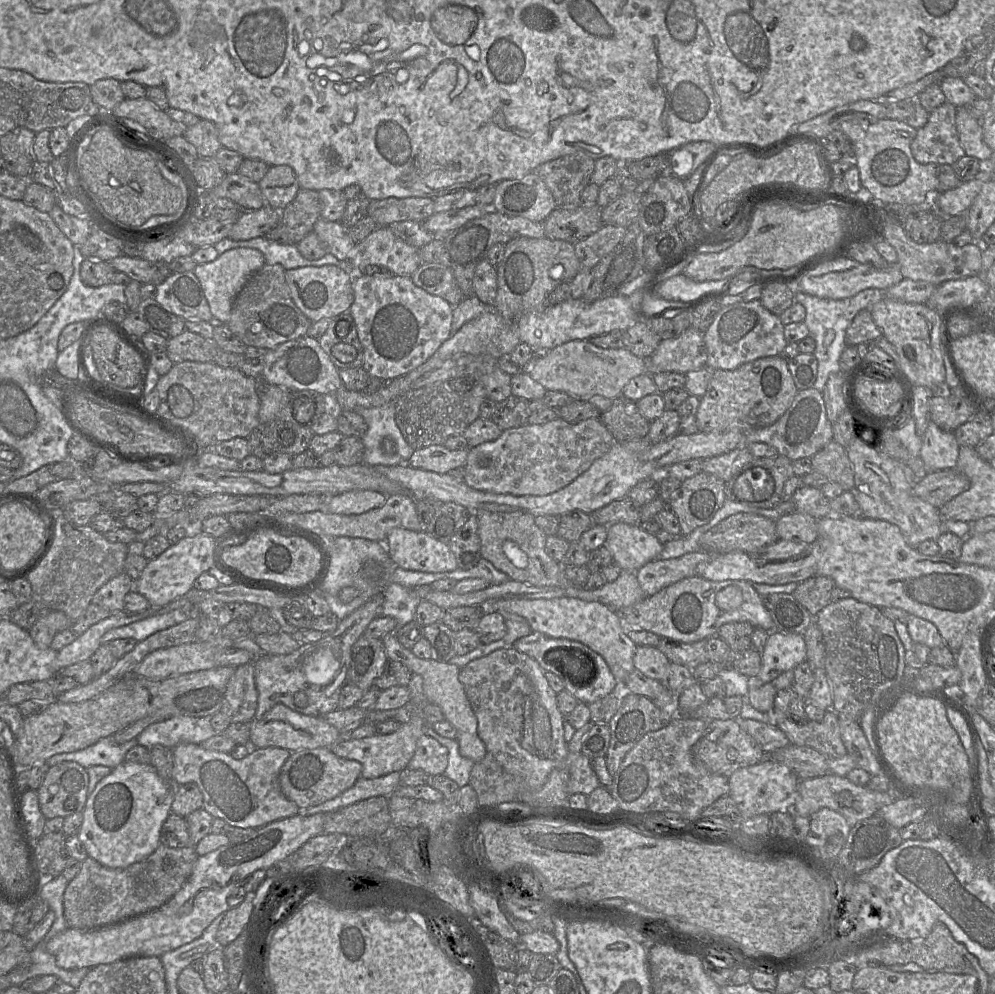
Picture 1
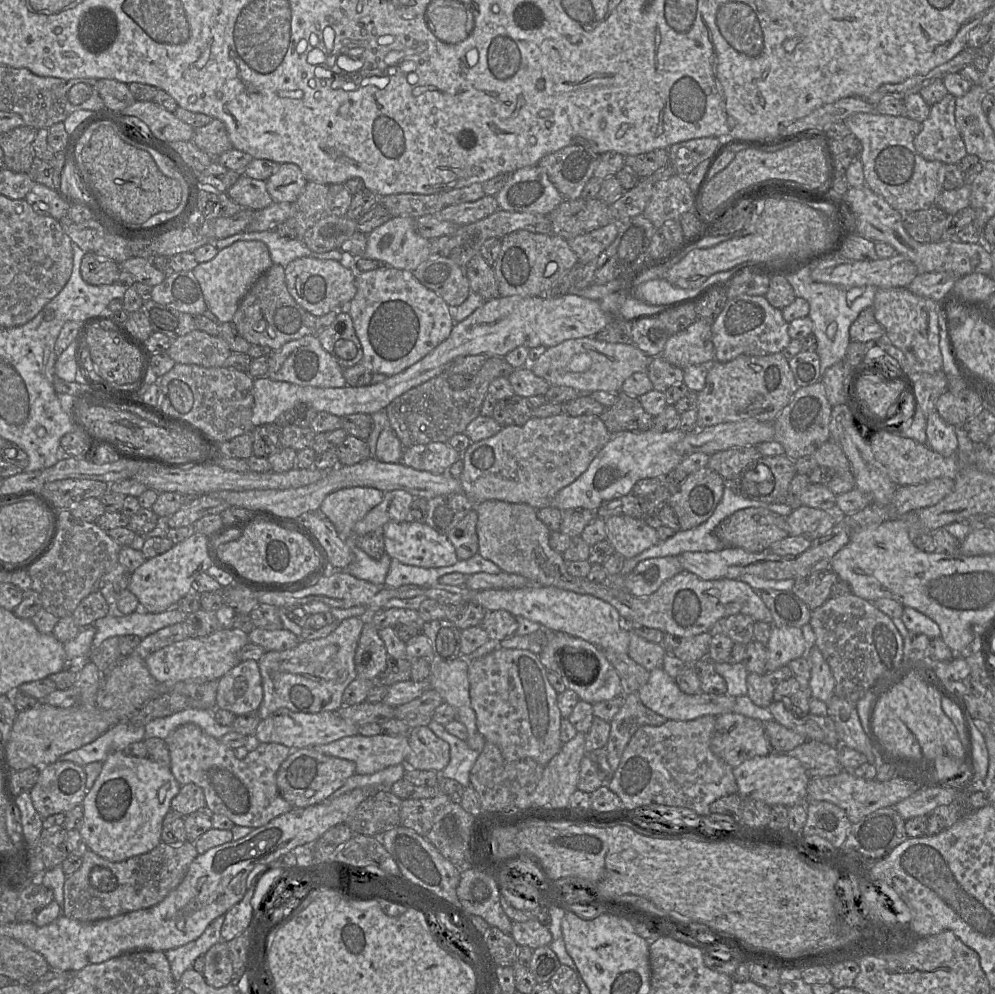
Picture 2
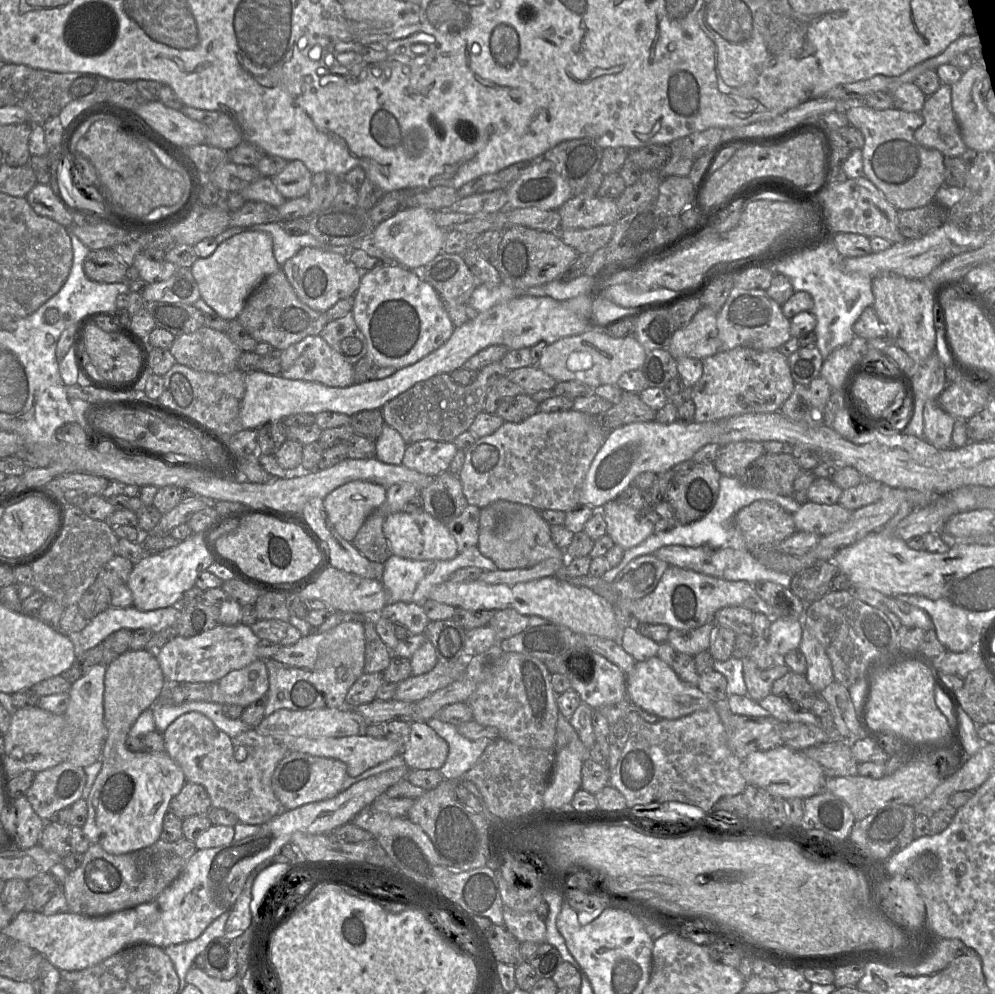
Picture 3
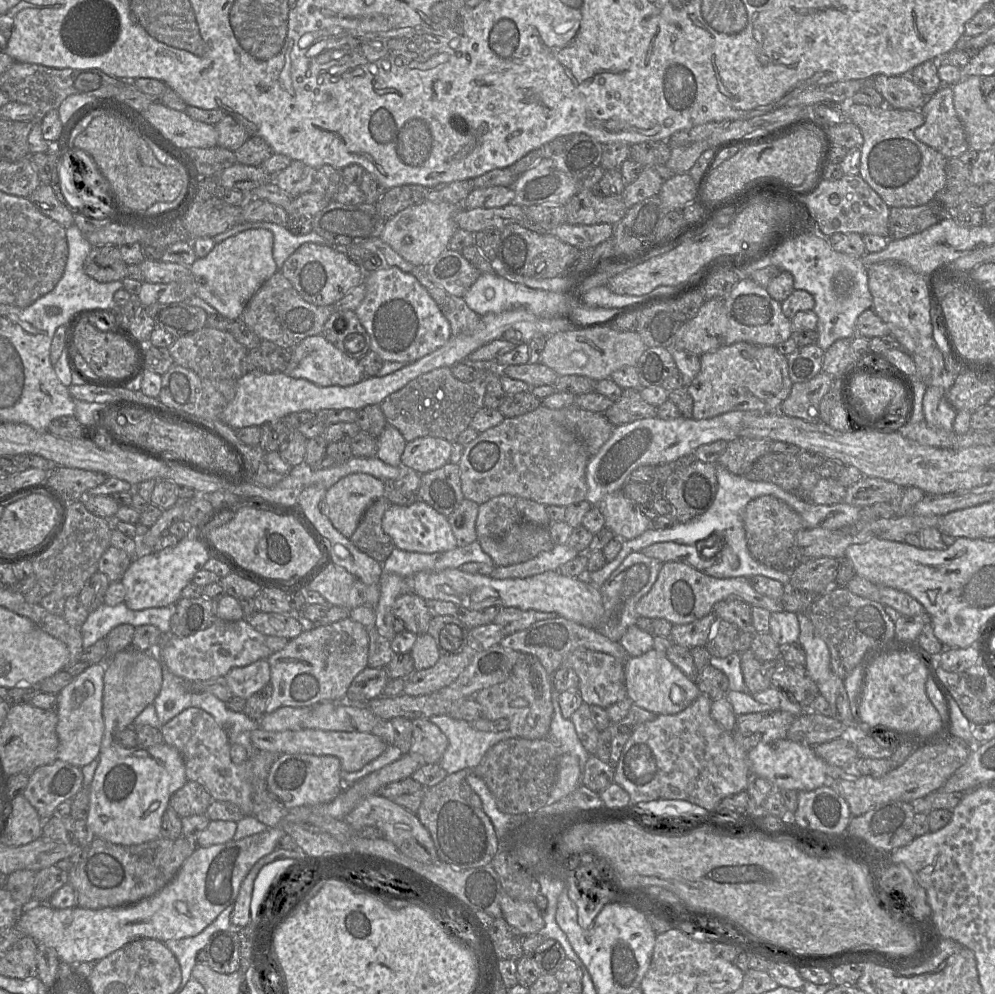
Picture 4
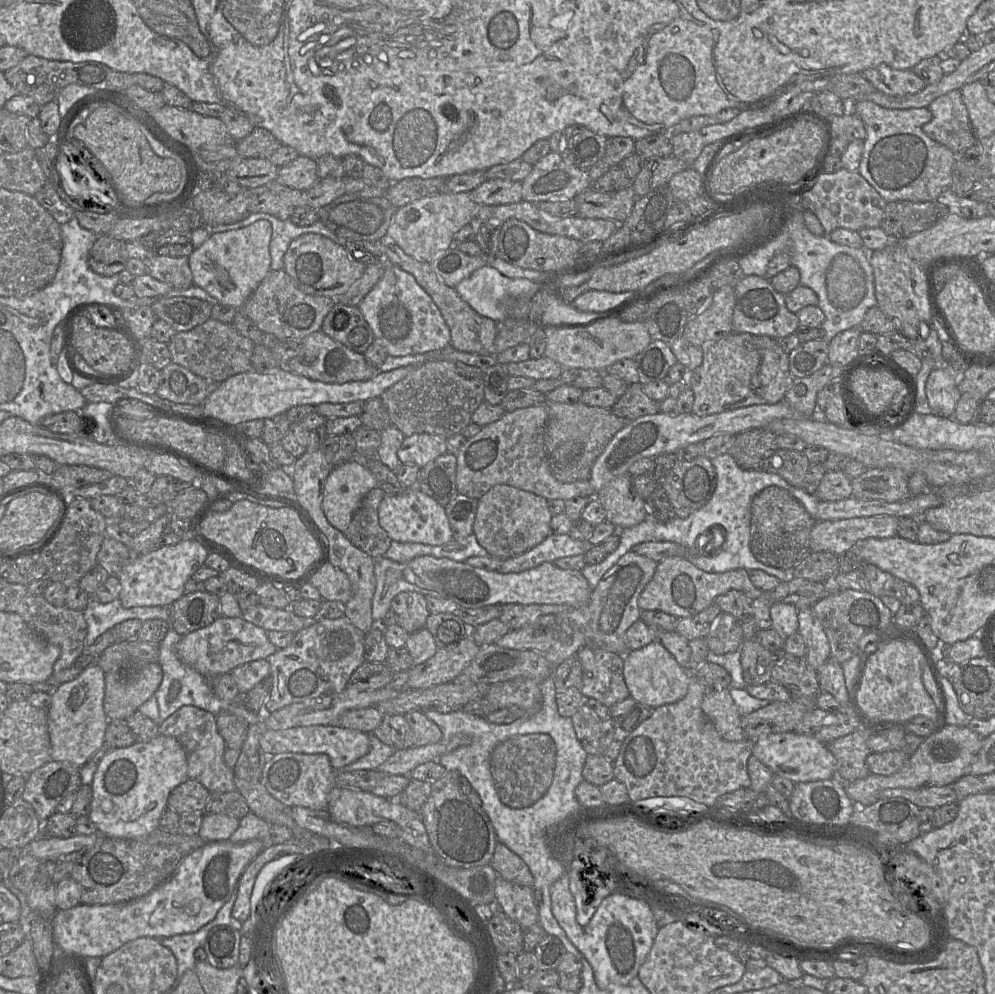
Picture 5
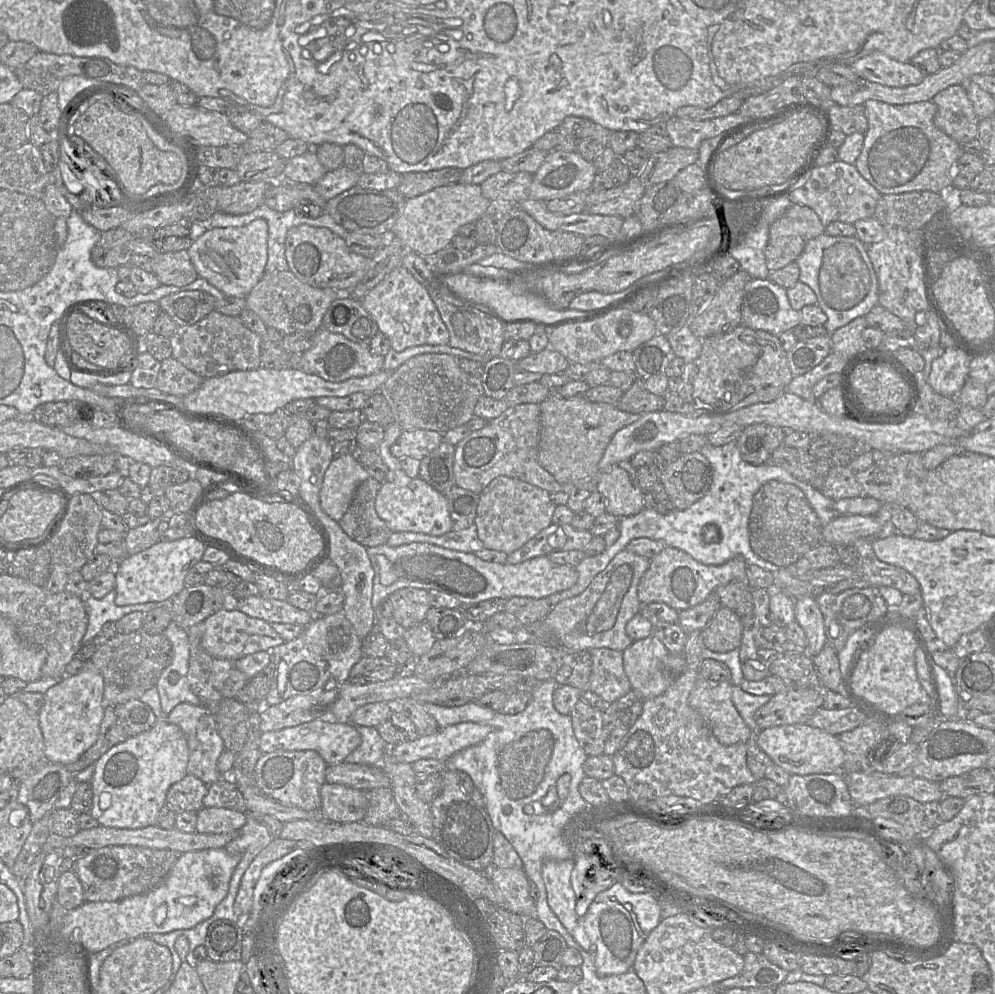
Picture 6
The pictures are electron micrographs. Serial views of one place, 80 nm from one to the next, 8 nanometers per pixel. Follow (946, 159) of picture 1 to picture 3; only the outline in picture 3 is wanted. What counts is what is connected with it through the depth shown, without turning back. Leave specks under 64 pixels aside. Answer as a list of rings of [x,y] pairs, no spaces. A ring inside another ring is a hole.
[[[942,84],[931,96],[927,96],[921,110],[923,125],[915,131],[915,139],[925,148],[940,151],[946,158],[961,158],[968,150],[963,141],[959,124],[952,107],[952,90],[949,85]]]

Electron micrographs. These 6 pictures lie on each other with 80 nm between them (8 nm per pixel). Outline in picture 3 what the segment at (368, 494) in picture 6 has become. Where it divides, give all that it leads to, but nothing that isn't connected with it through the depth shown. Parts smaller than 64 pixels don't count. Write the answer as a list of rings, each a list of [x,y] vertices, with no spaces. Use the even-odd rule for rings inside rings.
[[[381,510],[374,511],[357,532],[352,545],[371,563],[383,564],[392,554],[383,533],[386,514]]]

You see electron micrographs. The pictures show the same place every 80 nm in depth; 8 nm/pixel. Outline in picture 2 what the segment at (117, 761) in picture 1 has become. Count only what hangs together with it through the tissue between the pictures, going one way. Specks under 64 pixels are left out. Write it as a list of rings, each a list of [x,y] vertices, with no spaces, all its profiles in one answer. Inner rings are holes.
[[[122,721],[93,742],[60,756],[58,761],[73,762],[81,767],[93,762],[104,763],[110,753],[123,751],[129,744],[144,741],[144,727]]]

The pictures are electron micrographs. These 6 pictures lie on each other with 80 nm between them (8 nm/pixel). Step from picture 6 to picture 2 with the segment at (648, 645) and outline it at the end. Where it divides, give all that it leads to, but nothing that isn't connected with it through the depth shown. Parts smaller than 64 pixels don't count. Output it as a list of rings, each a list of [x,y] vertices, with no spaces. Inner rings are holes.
[[[657,668],[649,672],[647,683],[637,692],[642,703],[655,713],[668,720],[690,721],[702,716],[714,716],[733,712],[735,698],[728,695],[713,695],[700,692],[699,694],[688,695],[683,693],[675,679],[671,678],[663,668]]]

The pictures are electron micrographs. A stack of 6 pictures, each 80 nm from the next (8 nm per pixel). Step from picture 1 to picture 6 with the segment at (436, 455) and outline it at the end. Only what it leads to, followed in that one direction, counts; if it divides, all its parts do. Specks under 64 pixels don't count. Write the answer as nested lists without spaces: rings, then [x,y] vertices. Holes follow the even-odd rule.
[[[402,430],[391,446],[390,452],[396,457],[413,457],[422,460],[443,441],[443,434],[433,430]]]

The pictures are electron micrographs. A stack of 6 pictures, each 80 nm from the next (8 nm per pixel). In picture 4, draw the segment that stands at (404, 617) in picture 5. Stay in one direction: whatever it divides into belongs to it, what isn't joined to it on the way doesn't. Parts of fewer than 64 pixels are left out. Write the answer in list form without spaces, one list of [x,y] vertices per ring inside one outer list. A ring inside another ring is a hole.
[[[404,593],[397,597],[392,607],[395,617],[403,621],[405,629],[416,635],[427,633],[431,615],[426,601],[414,593]]]

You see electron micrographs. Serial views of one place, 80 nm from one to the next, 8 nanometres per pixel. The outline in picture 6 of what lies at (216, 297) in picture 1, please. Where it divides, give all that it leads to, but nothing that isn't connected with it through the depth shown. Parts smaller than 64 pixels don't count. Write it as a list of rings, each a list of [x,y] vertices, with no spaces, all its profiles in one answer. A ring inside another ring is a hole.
[[[257,219],[242,227],[211,228],[188,249],[199,277],[226,296],[246,298],[265,274],[267,264],[268,223]]]

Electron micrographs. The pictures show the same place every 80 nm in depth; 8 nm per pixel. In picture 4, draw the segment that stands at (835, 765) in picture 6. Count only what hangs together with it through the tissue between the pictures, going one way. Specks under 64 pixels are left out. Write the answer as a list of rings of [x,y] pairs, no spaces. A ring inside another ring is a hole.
[[[789,740],[759,743],[748,751],[750,773],[766,778],[779,789],[812,791],[822,786],[831,786],[831,777],[827,774],[827,764],[819,757],[812,746],[802,745]]]

